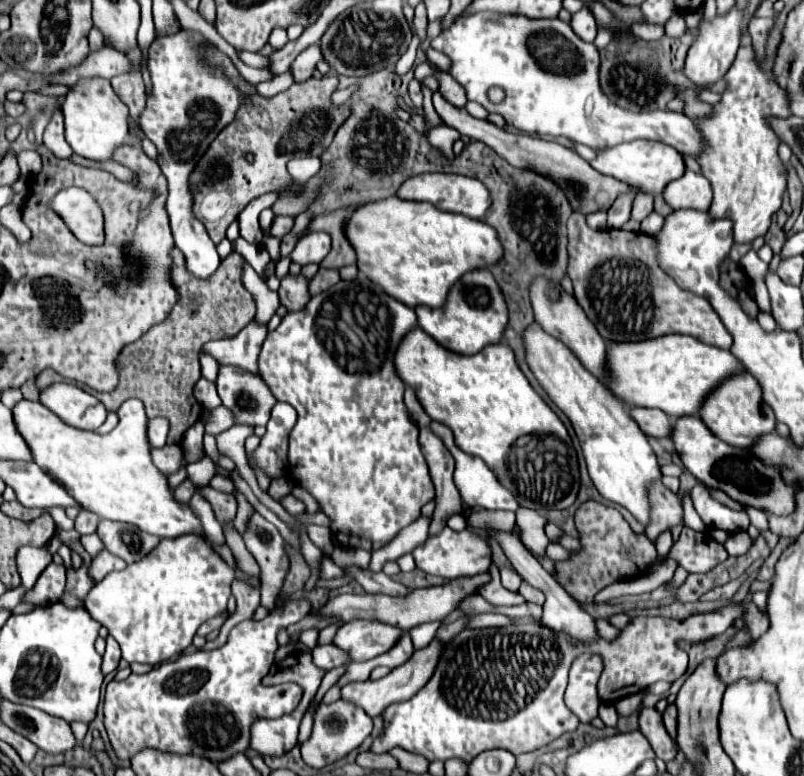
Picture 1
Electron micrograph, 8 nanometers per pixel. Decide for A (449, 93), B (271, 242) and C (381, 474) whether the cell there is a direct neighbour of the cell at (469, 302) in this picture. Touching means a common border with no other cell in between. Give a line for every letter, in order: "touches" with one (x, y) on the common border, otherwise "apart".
A: apart
B: apart
C: touches (416, 316)

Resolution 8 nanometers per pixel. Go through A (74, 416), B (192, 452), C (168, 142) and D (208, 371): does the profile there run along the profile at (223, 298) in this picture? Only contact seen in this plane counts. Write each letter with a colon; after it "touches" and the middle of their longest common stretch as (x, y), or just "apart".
A: touches (102, 402)
B: touches (187, 430)
C: touches (192, 272)
D: touches (199, 362)

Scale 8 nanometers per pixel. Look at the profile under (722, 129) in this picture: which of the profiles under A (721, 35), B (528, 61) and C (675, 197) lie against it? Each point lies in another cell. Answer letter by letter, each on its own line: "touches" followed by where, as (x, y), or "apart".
A: touches (732, 62)
B: touches (702, 138)
C: touches (711, 190)

